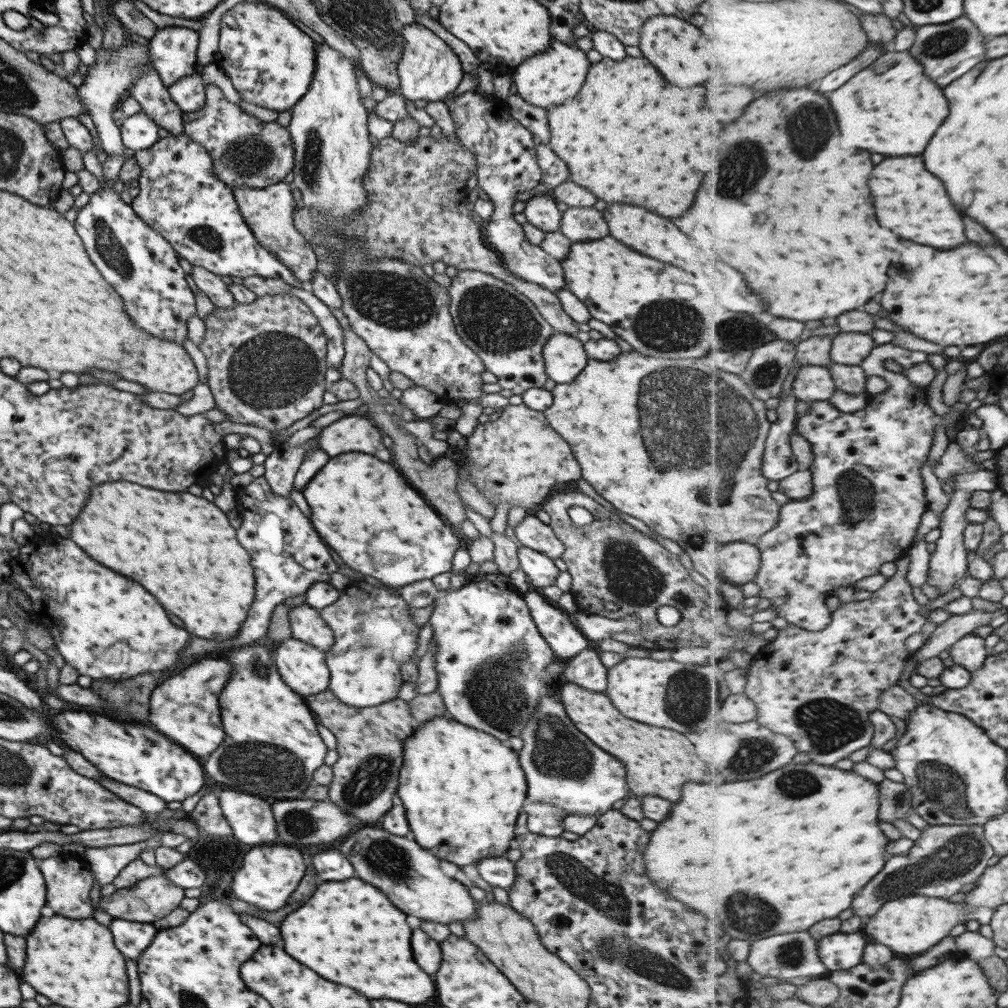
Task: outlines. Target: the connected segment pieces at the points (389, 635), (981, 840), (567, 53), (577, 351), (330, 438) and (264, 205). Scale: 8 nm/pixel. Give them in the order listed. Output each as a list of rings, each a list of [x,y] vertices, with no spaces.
[[[370,579],[365,582],[361,582],[361,580],[357,580],[357,582],[350,582],[350,584],[340,592],[338,599],[335,602],[332,602],[329,606],[325,608],[320,608],[318,613],[320,617],[326,622],[326,625],[331,629],[333,642],[331,646],[324,653],[324,662],[329,671],[329,680],[327,690],[331,690],[335,696],[337,696],[337,700],[339,702],[343,702],[347,706],[355,707],[355,708],[363,708],[363,707],[372,707],[377,706],[377,704],[384,703],[388,700],[393,700],[397,696],[398,688],[401,686],[403,682],[401,680],[401,674],[399,673],[399,667],[405,662],[413,662],[415,658],[415,649],[417,648],[417,632],[418,629],[413,624],[413,621],[409,618],[407,609],[410,607],[405,604],[405,601],[399,597],[398,588],[393,589],[392,587],[387,587],[382,584],[382,588],[377,588],[377,586],[373,586],[373,582],[369,582]]]
[[[929,825],[921,831],[907,856],[895,856],[885,866],[885,872],[857,894],[853,910],[859,916],[873,916],[887,900],[904,896],[925,895],[946,899],[957,894],[965,884],[977,882],[988,867],[989,858],[995,854],[983,825]]]
[[[551,40],[551,46],[545,52],[523,60],[515,68],[512,93],[517,93],[531,106],[549,110],[549,106],[561,104],[577,94],[577,90],[585,80],[585,72],[589,68],[587,60],[586,54],[579,50],[576,44],[561,44],[557,40]]]
[[[555,332],[542,346],[542,357],[547,378],[556,384],[570,383],[589,359],[576,337]]]
[[[347,414],[323,427],[317,437],[318,446],[329,458],[355,450],[389,462],[391,454],[381,443],[382,435],[381,430],[368,418]]]
[[[281,181],[265,189],[239,187],[233,189],[232,193],[239,212],[257,244],[268,250],[285,268],[288,268],[298,282],[308,287],[314,272],[321,268],[321,264],[310,247],[311,243],[308,243],[293,226],[292,213],[296,204],[296,194],[291,185]]]

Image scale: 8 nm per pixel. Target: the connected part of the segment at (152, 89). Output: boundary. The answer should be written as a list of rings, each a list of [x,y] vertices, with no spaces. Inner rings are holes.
[[[145,67],[137,83],[131,87],[129,96],[139,103],[141,113],[157,126],[167,130],[169,135],[184,134],[181,112],[152,67]]]

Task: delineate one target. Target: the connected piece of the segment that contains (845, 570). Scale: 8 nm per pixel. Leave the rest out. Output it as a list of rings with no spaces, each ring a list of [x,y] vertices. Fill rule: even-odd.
[[[895,344],[877,346],[877,348],[871,352],[871,356],[865,358],[865,362],[863,362],[861,366],[865,368],[865,372],[868,376],[882,376],[889,383],[889,388],[885,392],[873,396],[873,398],[869,400],[869,404],[857,412],[843,412],[829,401],[817,401],[811,405],[807,414],[798,417],[796,430],[812,444],[814,452],[814,459],[809,468],[813,473],[814,491],[809,498],[797,501],[791,500],[781,506],[780,520],[776,528],[763,536],[760,543],[756,545],[761,550],[762,555],[762,568],[755,580],[755,584],[760,588],[758,596],[770,600],[772,607],[777,611],[777,617],[784,618],[789,624],[797,625],[799,628],[813,632],[825,630],[825,628],[832,623],[832,612],[826,608],[827,604],[825,604],[825,600],[833,596],[834,590],[841,588],[841,586],[851,587],[855,583],[859,583],[860,580],[880,574],[883,563],[895,563],[895,561],[904,556],[904,553],[911,549],[916,542],[917,532],[920,530],[923,516],[929,509],[929,502],[926,497],[926,484],[922,473],[926,471],[925,466],[928,462],[931,447],[933,446],[933,440],[935,440],[935,430],[937,430],[937,426],[947,428],[947,426],[951,426],[953,422],[965,420],[965,416],[954,411],[951,406],[949,406],[950,413],[946,417],[935,414],[935,410],[927,403],[926,387],[915,384],[908,377],[906,372],[891,372],[891,370],[887,370],[887,366],[885,366],[887,360],[893,360],[893,362],[899,362],[899,364],[903,366],[903,370],[909,370],[909,368],[913,368],[915,364],[927,360],[927,356],[929,356],[927,352],[905,350],[905,348],[899,348],[899,346],[895,346]]]

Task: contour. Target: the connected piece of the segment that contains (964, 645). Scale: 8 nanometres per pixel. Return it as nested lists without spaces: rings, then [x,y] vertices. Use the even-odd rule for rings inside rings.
[[[975,633],[965,635],[949,650],[952,660],[959,666],[967,668],[972,674],[985,666],[989,656],[987,655],[988,651],[986,638],[981,638]]]

